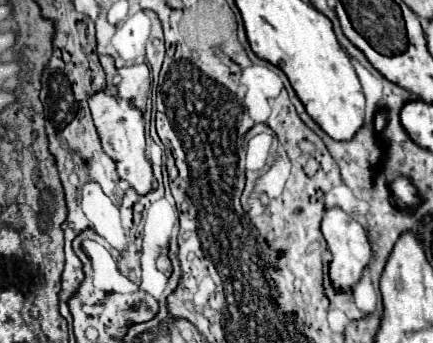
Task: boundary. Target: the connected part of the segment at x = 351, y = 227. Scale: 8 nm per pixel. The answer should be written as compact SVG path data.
M333 207L333 209L327 209L325 211L323 221L321 221L321 231L323 231L323 237L327 241L327 247L329 247L331 255L333 255L333 259L329 263L329 279L331 279L331 285L335 287L335 291L349 293L351 287L361 279L361 275L367 269L369 259L371 259L367 231L365 231L363 225L359 225L355 219L351 219L339 207Z

